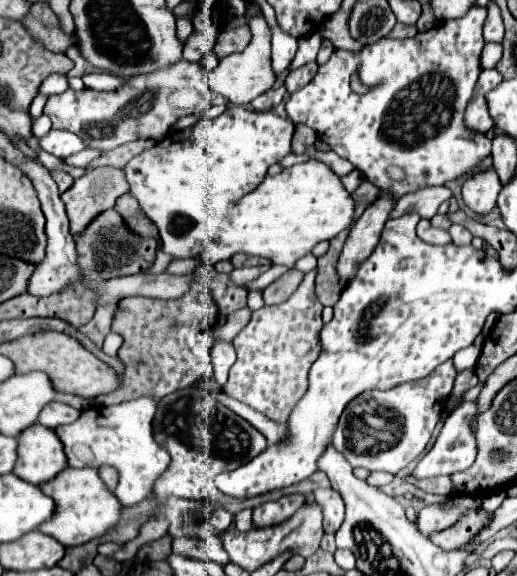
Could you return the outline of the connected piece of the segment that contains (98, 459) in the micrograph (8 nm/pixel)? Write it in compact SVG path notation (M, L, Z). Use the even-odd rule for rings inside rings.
M137 397L137 399L123 401L109 407L91 407L85 413L81 413L81 417L75 423L57 427L55 433L59 435L65 447L65 455L69 457L69 467L95 467L97 469L99 465L113 465L119 471L119 483L115 487L115 495L121 501L121 505L131 507L145 499L151 499L157 477L161 477L161 473L171 463L171 455L153 437L153 417L157 413L157 403L159 403L157 397Z

